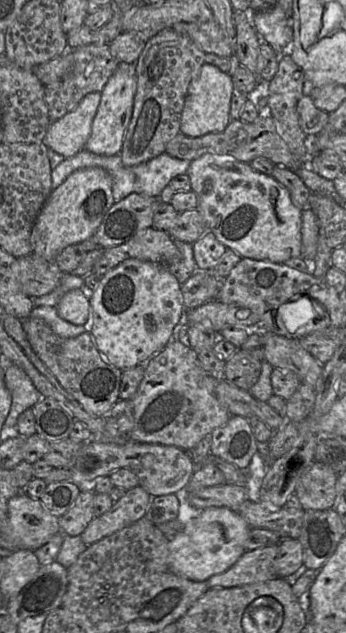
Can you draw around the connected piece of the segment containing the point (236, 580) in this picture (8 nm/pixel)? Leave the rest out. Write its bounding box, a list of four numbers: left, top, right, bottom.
[208,545,278,587]

